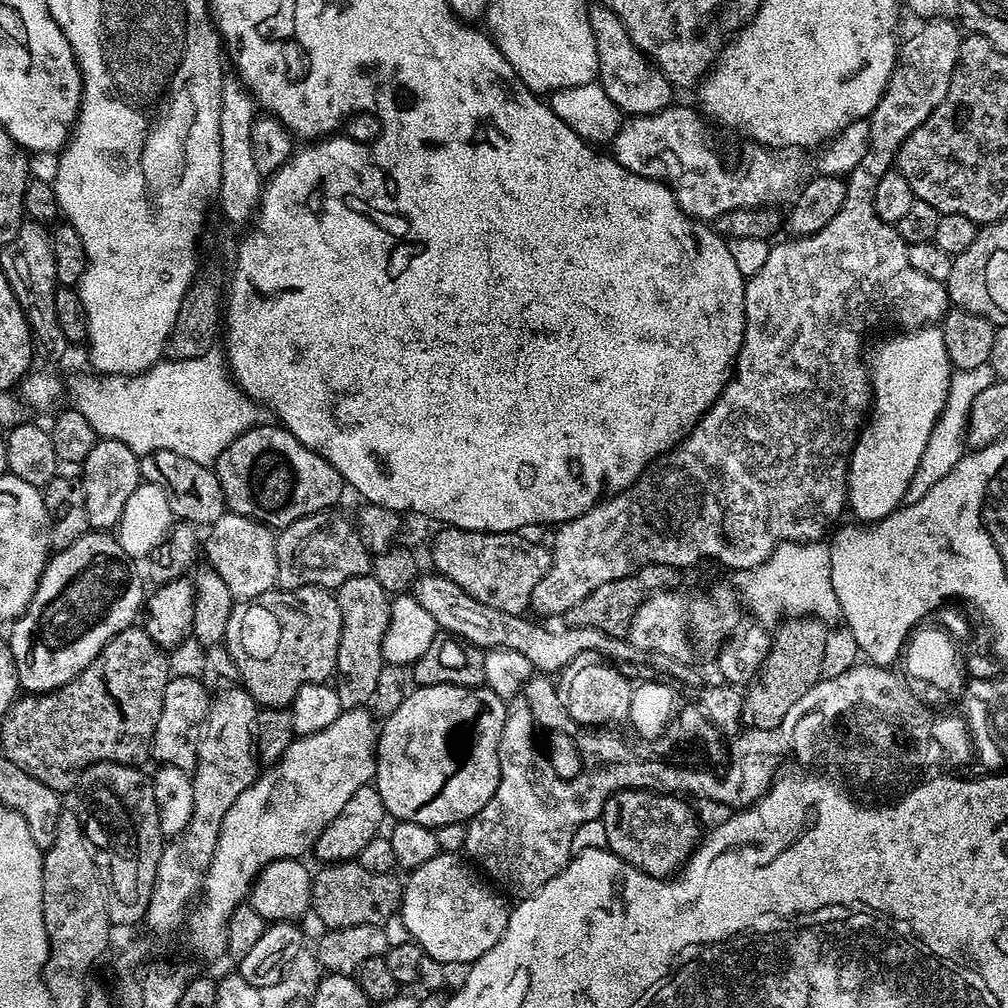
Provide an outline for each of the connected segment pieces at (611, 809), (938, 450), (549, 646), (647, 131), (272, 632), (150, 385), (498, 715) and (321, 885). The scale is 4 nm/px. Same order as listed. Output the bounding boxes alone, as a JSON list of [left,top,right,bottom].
[[602,788,702,878],[911,364,997,498],[410,574,638,673],[610,106,813,222],[223,588,342,708],[67,350,258,466],[374,684,509,829],[311,860,402,929]]

